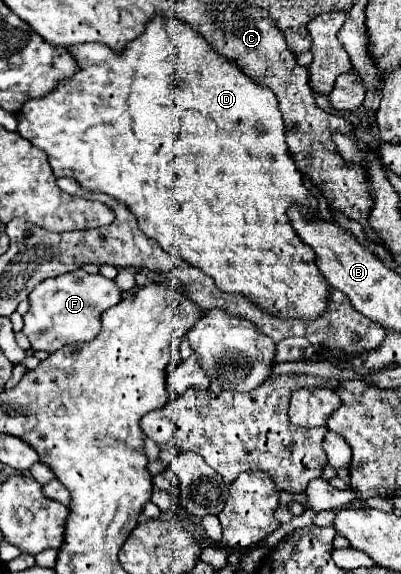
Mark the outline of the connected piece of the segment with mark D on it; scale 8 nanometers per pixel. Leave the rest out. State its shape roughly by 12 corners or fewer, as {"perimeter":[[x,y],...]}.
{"perimeter":[[188,24],[16,114],[54,176],[278,316],[330,286],[274,92]]}

